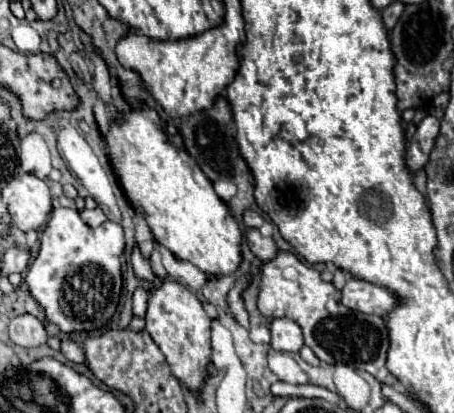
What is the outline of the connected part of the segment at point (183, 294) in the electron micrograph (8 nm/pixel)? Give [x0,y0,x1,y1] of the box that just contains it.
[145,281,211,395]

